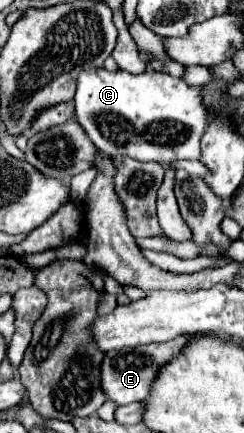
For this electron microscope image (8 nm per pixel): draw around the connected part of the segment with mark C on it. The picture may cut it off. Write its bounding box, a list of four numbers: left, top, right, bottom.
[75,69,207,163]

